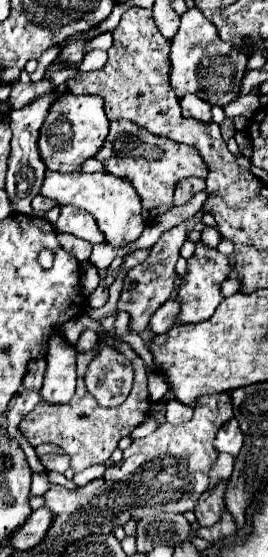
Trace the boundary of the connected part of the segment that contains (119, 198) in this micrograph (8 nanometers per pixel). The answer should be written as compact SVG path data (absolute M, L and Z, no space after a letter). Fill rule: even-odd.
M47 170L41 194L47 198L53 198L59 206L73 204L73 206L81 206L83 210L91 212L91 216L97 220L97 226L101 228L107 244L111 244L115 250L129 246L133 240L137 240L141 236L141 232L145 228L145 220L141 216L141 198L133 190L133 186L127 180L121 180L107 172L57 174L57 172Z

